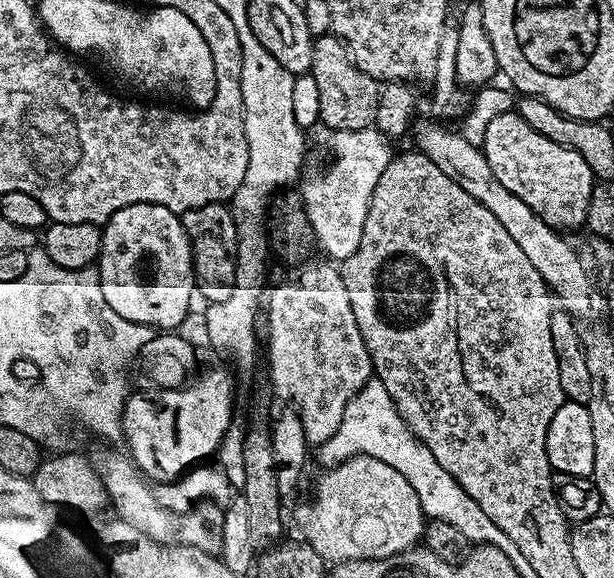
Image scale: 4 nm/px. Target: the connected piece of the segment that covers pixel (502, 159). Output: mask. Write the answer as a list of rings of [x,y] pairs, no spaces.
[[[514,110],[490,121],[482,148],[483,156],[489,161],[489,169],[493,169],[493,177],[497,177],[497,181],[501,181],[501,185],[505,185],[509,193],[521,197],[521,201],[525,201],[525,205],[529,205],[529,209],[533,209],[533,213],[541,216],[550,227],[582,228],[586,224],[589,197],[591,190],[597,185],[597,180],[589,165],[585,165],[585,157],[581,157],[581,153],[565,149],[557,145],[557,141],[549,141],[549,137],[541,137],[541,133],[537,133],[533,125],[525,125],[523,118]]]

